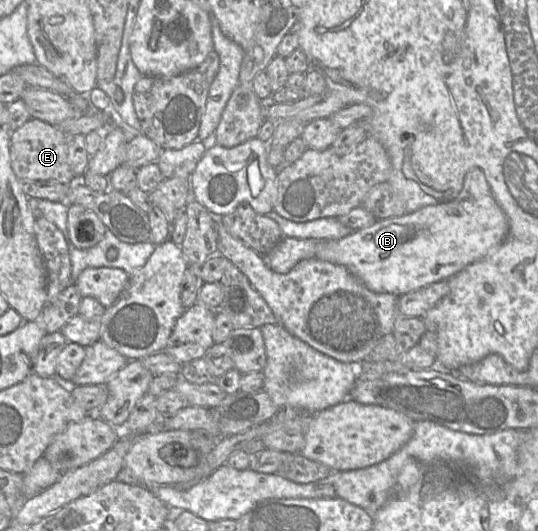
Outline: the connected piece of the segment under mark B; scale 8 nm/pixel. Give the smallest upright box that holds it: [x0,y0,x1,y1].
[263,168,508,296]

